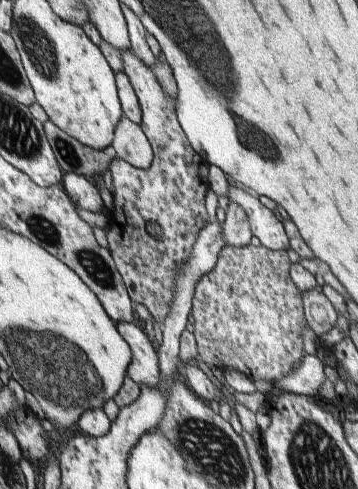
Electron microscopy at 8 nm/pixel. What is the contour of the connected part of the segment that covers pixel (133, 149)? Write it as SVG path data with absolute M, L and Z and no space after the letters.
M128 117L120 121L112 148L115 150L116 157L137 169L150 168L155 159L147 134L139 124L134 124Z

